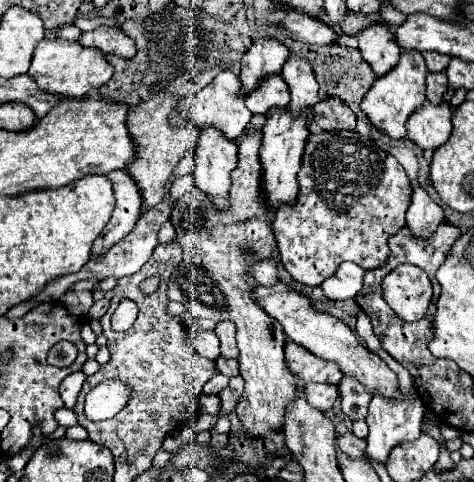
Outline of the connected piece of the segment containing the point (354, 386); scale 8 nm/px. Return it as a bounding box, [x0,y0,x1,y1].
[339,380,371,420]

